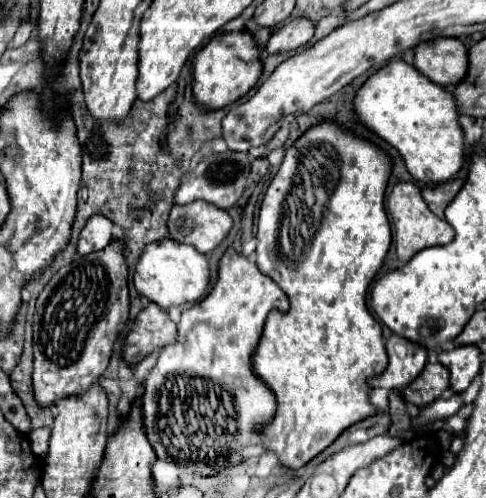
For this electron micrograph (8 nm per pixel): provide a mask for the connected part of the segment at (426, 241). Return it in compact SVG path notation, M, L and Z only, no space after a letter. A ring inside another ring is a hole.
M397 183L387 199L387 207L395 225L395 245L397 245L397 259L407 263L415 253L419 253L421 249L427 247L435 247L435 245L447 245L453 237L455 231L453 227L445 221L435 217L427 203L421 197L421 191L415 183Z

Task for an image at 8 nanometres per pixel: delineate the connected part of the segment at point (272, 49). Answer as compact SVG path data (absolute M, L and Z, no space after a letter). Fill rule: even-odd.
M293 19L285 27L277 29L277 33L271 35L265 51L269 55L283 53L283 51L295 51L303 45L307 45L313 37L313 23L309 19Z

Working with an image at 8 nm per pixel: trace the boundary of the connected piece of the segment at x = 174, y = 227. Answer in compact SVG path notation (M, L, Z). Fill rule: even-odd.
M201 201L175 205L167 221L169 237L173 241L193 245L203 255L213 251L227 237L231 227L233 219L227 211Z

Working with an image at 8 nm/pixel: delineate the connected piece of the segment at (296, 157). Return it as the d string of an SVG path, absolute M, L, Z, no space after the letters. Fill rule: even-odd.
M321 123L287 149L263 197L255 261L287 293L291 307L287 313L273 311L267 317L251 357L251 369L273 391L277 401L275 417L259 431L261 445L273 451L287 469L301 469L325 451L347 427L377 413L369 401L367 381L385 371L387 351L381 325L369 313L365 295L391 245L391 227L383 207L389 173L389 157L373 143L353 137L335 123ZM317 215L323 215L319 231Z

